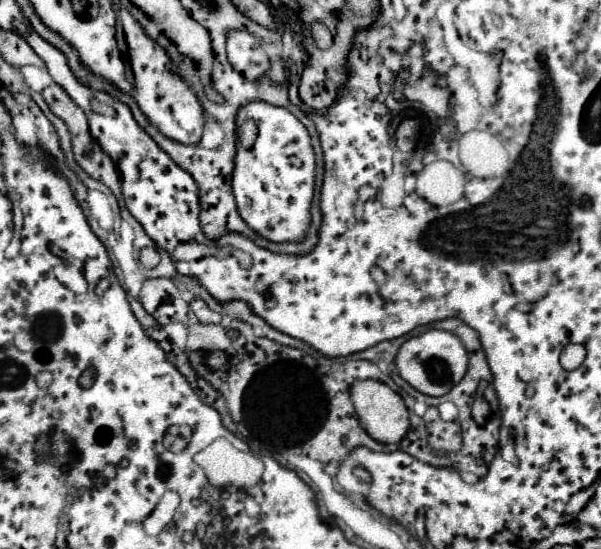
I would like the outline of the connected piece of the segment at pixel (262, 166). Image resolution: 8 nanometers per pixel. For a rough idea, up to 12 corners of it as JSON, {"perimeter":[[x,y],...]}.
{"perimeter":[[251,101],[231,175],[239,215],[275,243],[309,227],[315,153],[285,107]]}

